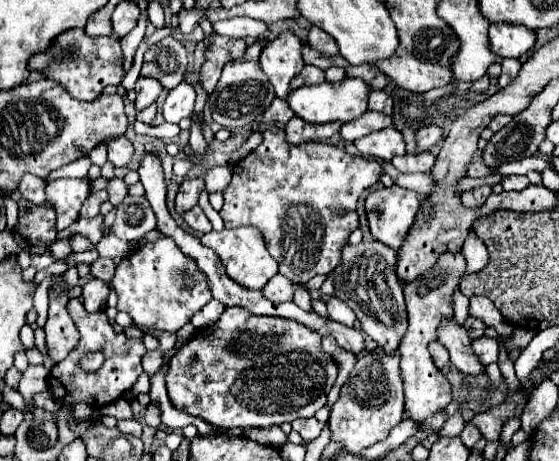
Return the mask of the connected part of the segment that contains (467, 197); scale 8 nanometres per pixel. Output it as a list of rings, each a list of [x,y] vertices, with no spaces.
[[[489,185],[475,187],[470,191],[463,192],[461,195],[461,201],[465,207],[476,208],[482,206],[491,193],[492,190]]]

